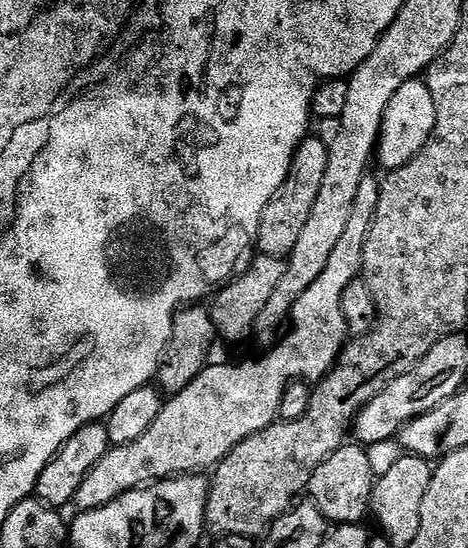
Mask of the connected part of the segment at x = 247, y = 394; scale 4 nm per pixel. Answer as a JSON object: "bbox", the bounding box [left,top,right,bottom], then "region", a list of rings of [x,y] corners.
{"bbox":[73,174,380,512],"region":[[[371,174],[361,182],[361,186],[357,189],[357,199],[353,202],[349,223],[347,223],[342,237],[337,241],[337,247],[334,248],[329,263],[325,266],[324,272],[313,281],[313,286],[309,286],[309,290],[305,290],[305,294],[301,294],[301,298],[297,298],[297,306],[291,308],[289,327],[282,339],[274,346],[268,347],[264,351],[267,353],[257,357],[256,360],[239,360],[236,364],[208,363],[207,367],[201,370],[201,374],[197,374],[197,378],[193,378],[193,382],[189,382],[189,386],[185,386],[185,390],[181,390],[164,403],[161,414],[157,414],[153,426],[149,426],[149,430],[145,430],[145,434],[141,434],[141,438],[112,446],[105,454],[105,458],[101,458],[101,462],[97,462],[97,466],[93,466],[89,470],[89,474],[85,474],[85,482],[81,482],[73,501],[74,507],[77,506],[76,509],[79,512],[109,506],[109,502],[121,498],[121,494],[154,484],[156,480],[170,480],[173,476],[203,474],[208,470],[218,468],[219,463],[245,438],[265,430],[279,419],[281,400],[287,387],[294,380],[318,382],[331,373],[332,366],[338,362],[339,355],[343,353],[343,345],[349,339],[345,316],[341,314],[341,294],[345,294],[349,282],[360,279],[365,242],[369,238],[371,223],[377,214],[379,185],[380,181],[374,180],[374,175]]]}

